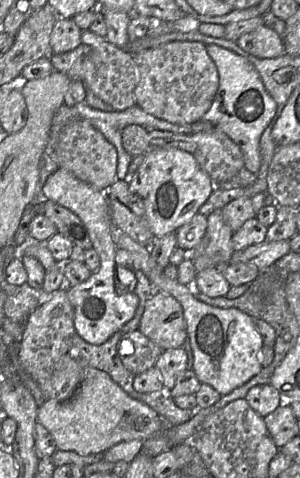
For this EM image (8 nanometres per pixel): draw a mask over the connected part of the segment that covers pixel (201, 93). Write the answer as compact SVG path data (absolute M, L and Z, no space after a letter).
M171 41L134 52L132 57L139 70L139 81L134 91L136 105L145 112L173 124L191 125L203 118L219 87L218 71L205 44L196 41Z

